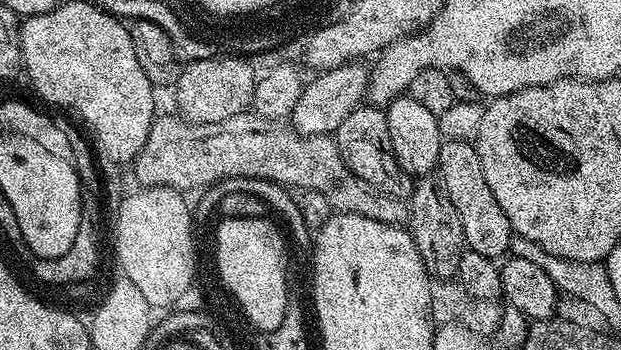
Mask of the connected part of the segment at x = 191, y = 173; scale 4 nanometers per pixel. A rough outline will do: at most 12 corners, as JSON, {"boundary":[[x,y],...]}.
{"boundary":[[246,111],[158,116],[131,163],[182,191],[228,177],[305,183],[339,213],[409,224],[332,136]]}

